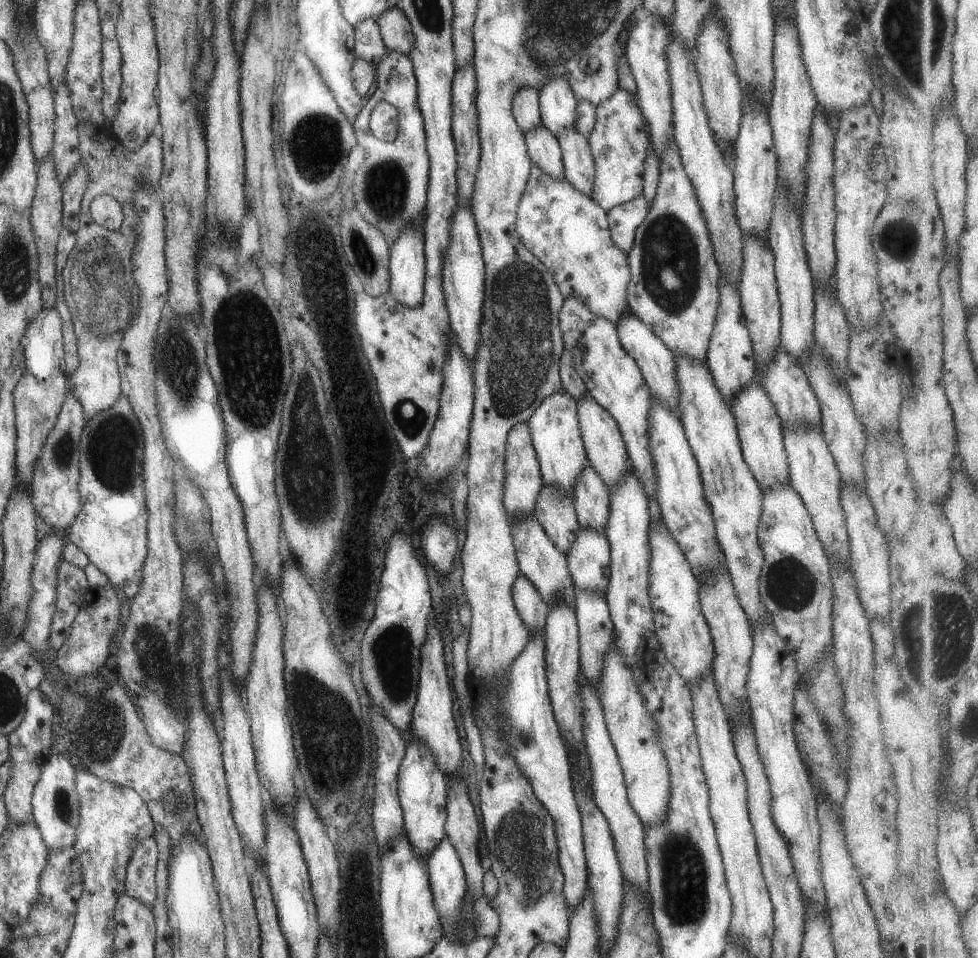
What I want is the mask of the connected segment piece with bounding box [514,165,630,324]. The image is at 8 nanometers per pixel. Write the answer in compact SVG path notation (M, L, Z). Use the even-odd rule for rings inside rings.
M532 166L528 180L526 181L525 189L521 194L519 203L516 207L516 222L514 223L514 232L518 237L519 242L522 246L525 246L526 250L529 250L533 254L534 258L537 258L538 262L541 262L545 266L545 269L551 274L553 282L557 286L559 293L565 298L569 294L576 295L596 316L604 317L611 323L616 324L618 317L624 311L629 311L628 305L626 304L626 287L630 280L628 272L628 265L626 262L626 254L621 250L618 250L613 242L610 240L608 232L608 223L606 220L606 212L600 207L597 207L595 202L592 202L589 196L582 194L577 191L564 177L562 179L551 177L549 174L541 171L541 168Z

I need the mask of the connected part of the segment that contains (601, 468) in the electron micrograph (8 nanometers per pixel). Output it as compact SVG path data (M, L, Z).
M589 396L586 398L582 397L576 402L576 416L586 460L592 465L592 468L597 474L600 475L600 478L609 489L616 481L619 481L624 476L624 473L629 467L626 449L624 448L616 423Z

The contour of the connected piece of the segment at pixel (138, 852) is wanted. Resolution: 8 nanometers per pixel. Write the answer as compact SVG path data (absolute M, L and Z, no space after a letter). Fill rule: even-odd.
M152 837L145 838L132 851L126 867L124 894L152 910L156 898L154 873L158 847Z

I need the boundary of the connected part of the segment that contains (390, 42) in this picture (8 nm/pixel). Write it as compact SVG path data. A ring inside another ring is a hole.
M395 6L387 8L379 14L375 22L385 49L408 56L413 36L403 12Z

